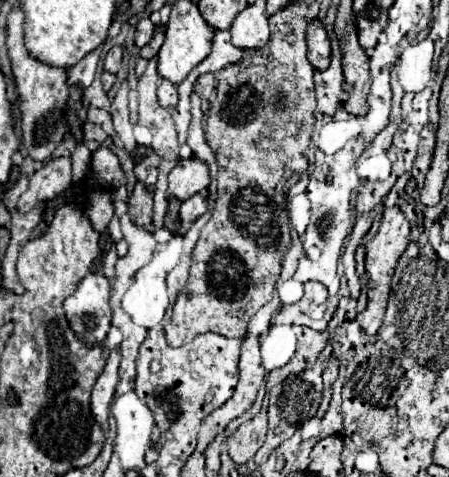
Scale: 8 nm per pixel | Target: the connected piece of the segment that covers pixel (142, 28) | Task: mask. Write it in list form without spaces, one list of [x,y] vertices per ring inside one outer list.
[[[145,16],[143,20],[137,22],[137,32],[135,32],[135,44],[137,48],[143,48],[155,34],[155,24],[151,22],[149,16]]]

